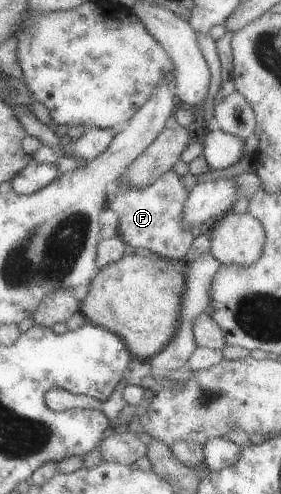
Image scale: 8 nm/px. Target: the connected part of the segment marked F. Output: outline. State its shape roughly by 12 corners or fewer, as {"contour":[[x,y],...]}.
{"contour":[[170,169],[142,188],[118,177],[103,206],[130,251],[188,258],[189,192]]}

